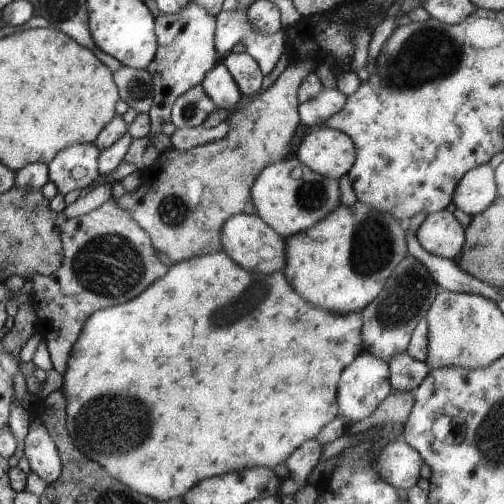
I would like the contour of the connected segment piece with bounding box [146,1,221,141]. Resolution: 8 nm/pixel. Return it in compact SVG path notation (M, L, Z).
M190 1L176 14L159 12L155 21L159 50L146 68L152 76L154 86L153 103L148 112L151 124L148 138L151 141L155 134L162 132L162 120L170 120L170 108L174 108L179 96L197 84L202 84L207 72L221 59L215 45L217 16L212 16L206 8Z

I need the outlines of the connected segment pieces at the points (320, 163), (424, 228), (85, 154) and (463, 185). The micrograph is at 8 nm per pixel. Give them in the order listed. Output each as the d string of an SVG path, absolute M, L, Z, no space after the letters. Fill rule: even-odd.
M315 127L298 144L296 156L310 170L339 180L348 175L358 153L355 141L347 133L331 128Z
M442 209L426 217L416 236L426 252L454 261L454 258L458 258L462 252L465 229L454 213Z
M95 143L73 144L64 148L56 158L48 163L51 181L60 194L87 188L100 175L98 157L100 149Z
M489 162L480 164L467 172L455 188L453 203L471 217L487 210L499 197L495 170Z

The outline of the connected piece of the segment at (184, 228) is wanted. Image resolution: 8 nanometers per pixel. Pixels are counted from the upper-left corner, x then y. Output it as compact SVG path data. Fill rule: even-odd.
M296 58L264 92L239 100L234 113L226 120L229 131L224 138L185 151L168 149L160 153L154 167L143 174L141 185L136 190L117 191L115 199L120 208L128 210L136 222L151 234L152 244L171 263L222 251L222 230L227 220L235 214L257 213L251 195L252 184L266 166L288 156L290 140L300 126L298 86L309 72L316 71L317 66L312 58Z

